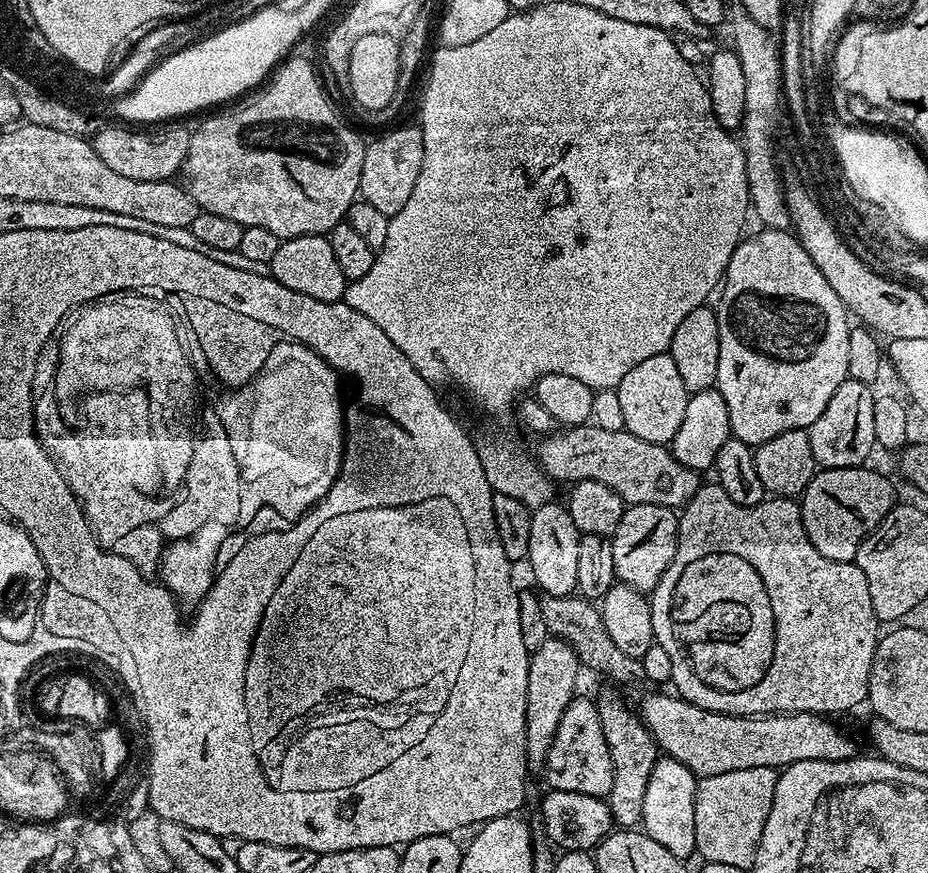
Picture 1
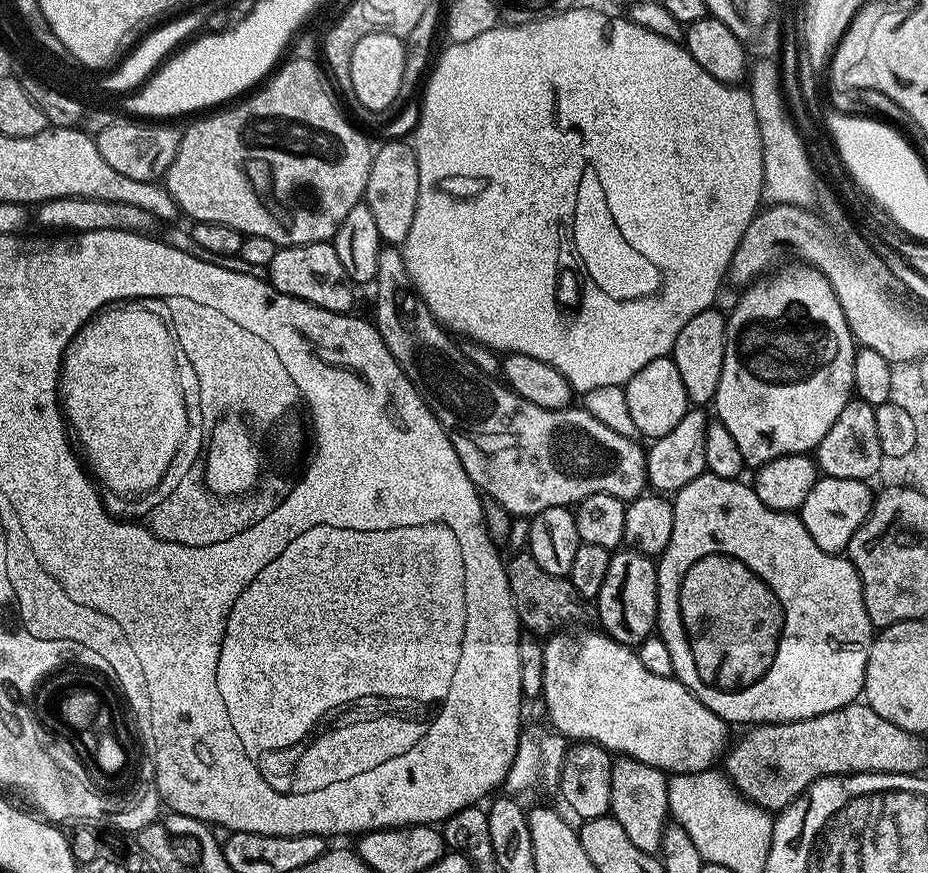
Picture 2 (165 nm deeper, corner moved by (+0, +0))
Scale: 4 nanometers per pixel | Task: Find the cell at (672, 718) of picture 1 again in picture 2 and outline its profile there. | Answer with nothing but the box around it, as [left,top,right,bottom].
[542,628,730,774]

